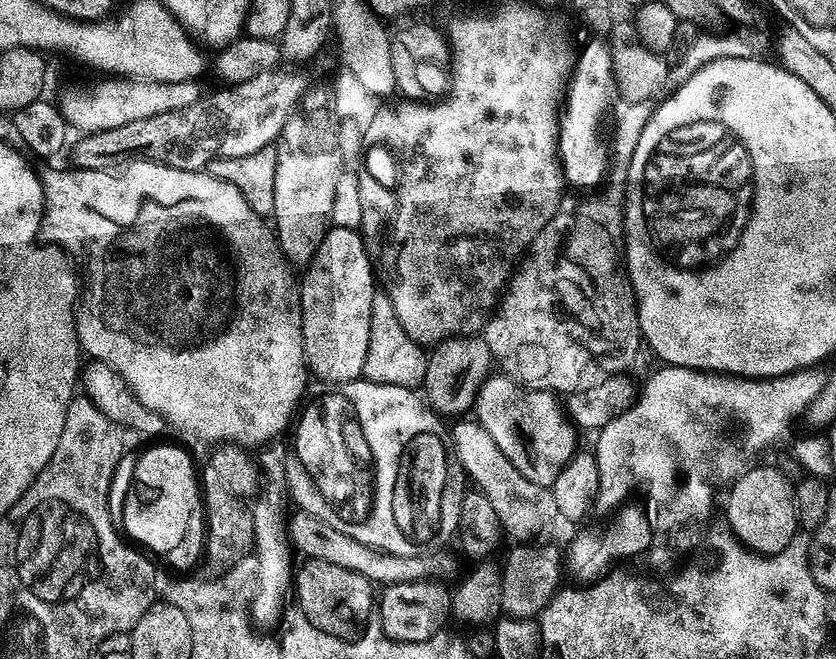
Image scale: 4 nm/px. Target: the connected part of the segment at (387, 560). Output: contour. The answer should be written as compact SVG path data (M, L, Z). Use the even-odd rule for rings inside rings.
M297 511L288 521L288 533L291 535L293 549L299 555L301 552L301 557L334 562L334 566L354 570L354 574L362 574L376 586L444 578L440 576L452 576L456 572L456 560L448 550L433 552L427 556L403 556L379 552L376 548L366 546L366 542L358 542L358 538L350 538L350 534L342 534L342 530L334 530L330 522L322 522L322 518L311 516L309 512Z

